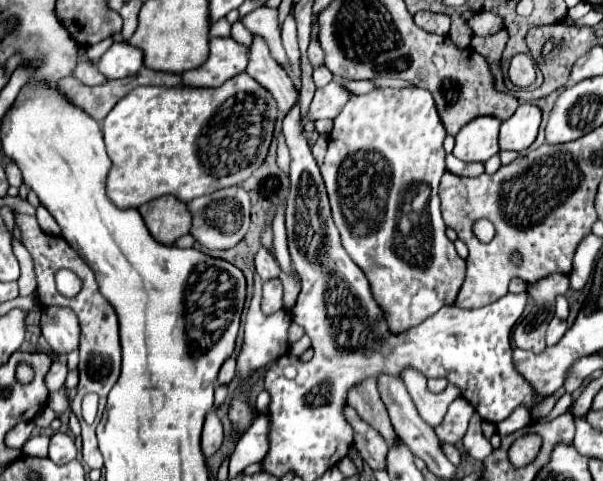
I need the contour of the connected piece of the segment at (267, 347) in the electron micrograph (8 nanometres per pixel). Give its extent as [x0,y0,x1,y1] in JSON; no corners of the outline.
[237,284,293,380]

